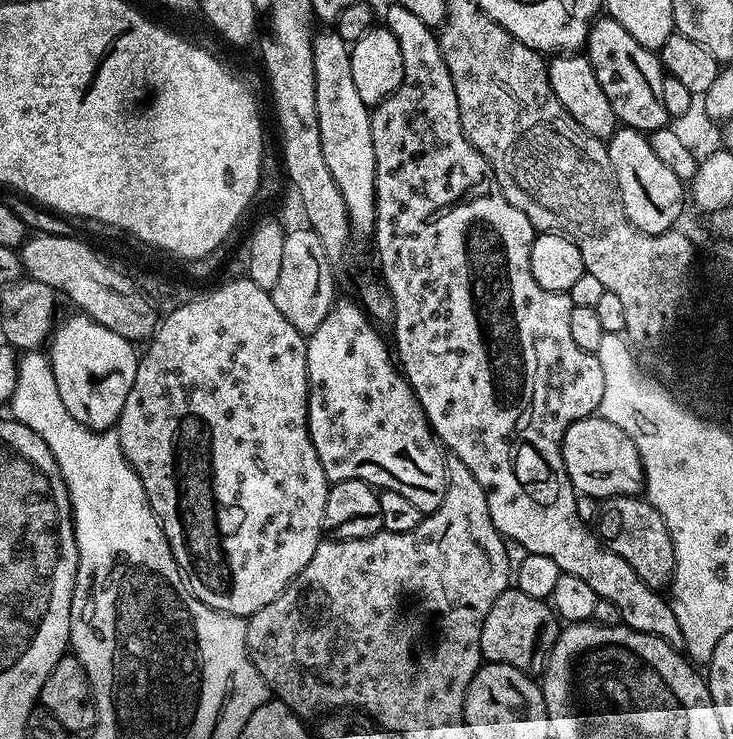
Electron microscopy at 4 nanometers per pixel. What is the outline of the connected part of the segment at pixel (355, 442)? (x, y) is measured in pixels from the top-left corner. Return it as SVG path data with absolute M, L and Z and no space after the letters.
M337 299L330 314L322 318L322 326L307 337L308 429L314 450L318 450L318 462L322 462L322 470L330 482L361 480L377 490L394 490L410 498L421 513L433 512L444 501L448 489L445 449L428 425L412 387L404 379L389 341L387 344L380 337L376 329L379 327L363 307L352 300Z

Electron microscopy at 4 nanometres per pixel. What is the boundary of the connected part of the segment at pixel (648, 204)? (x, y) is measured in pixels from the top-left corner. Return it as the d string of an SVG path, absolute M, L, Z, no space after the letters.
M620 126L606 143L626 218L630 218L638 231L646 234L657 236L659 232L669 231L684 208L684 198L686 202L685 181L680 180L666 162L658 159L645 133Z

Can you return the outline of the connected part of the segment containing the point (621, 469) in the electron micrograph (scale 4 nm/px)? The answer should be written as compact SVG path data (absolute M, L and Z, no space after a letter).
M593 414L570 425L564 432L560 449L566 474L579 495L597 498L635 496L644 487L644 467L634 442L602 415Z

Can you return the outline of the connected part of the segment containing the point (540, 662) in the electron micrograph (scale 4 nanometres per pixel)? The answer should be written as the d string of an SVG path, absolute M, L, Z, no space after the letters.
M509 586L490 606L486 622L482 622L480 655L487 663L514 666L519 672L529 674L543 673L548 665L548 656L552 653L554 642L560 637L561 621L548 600L530 598L522 590Z

